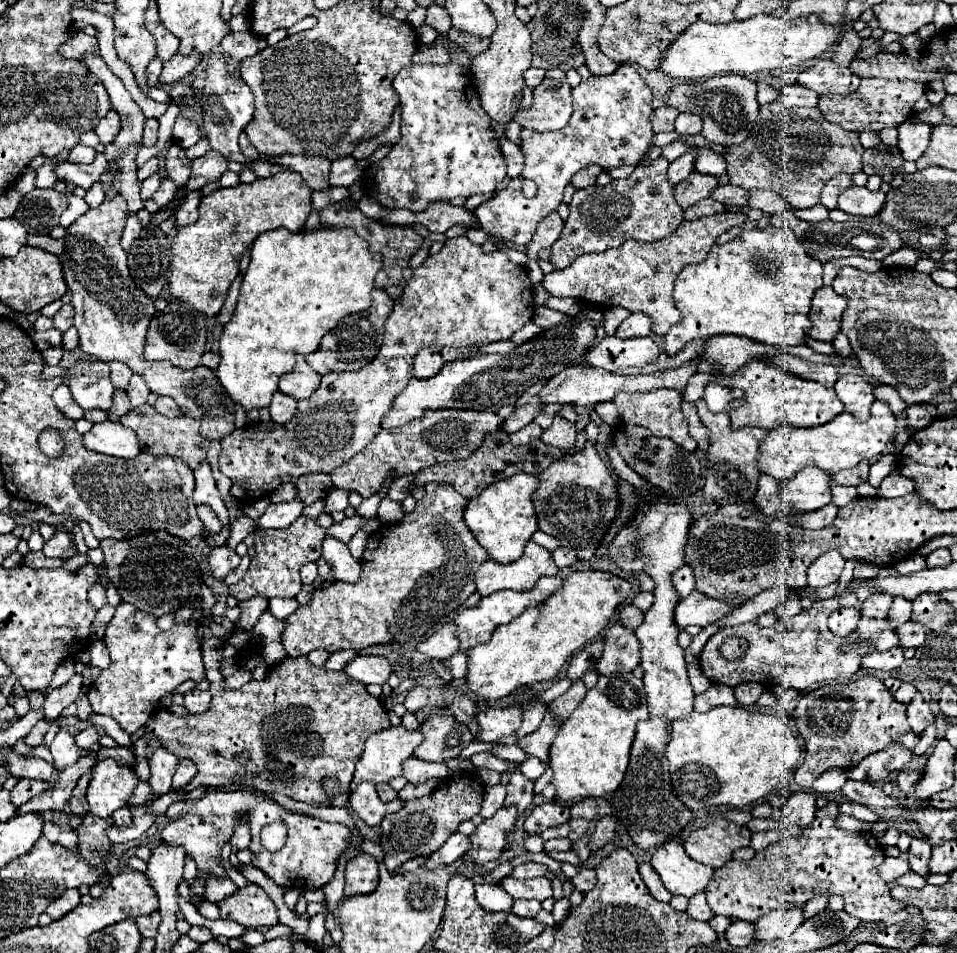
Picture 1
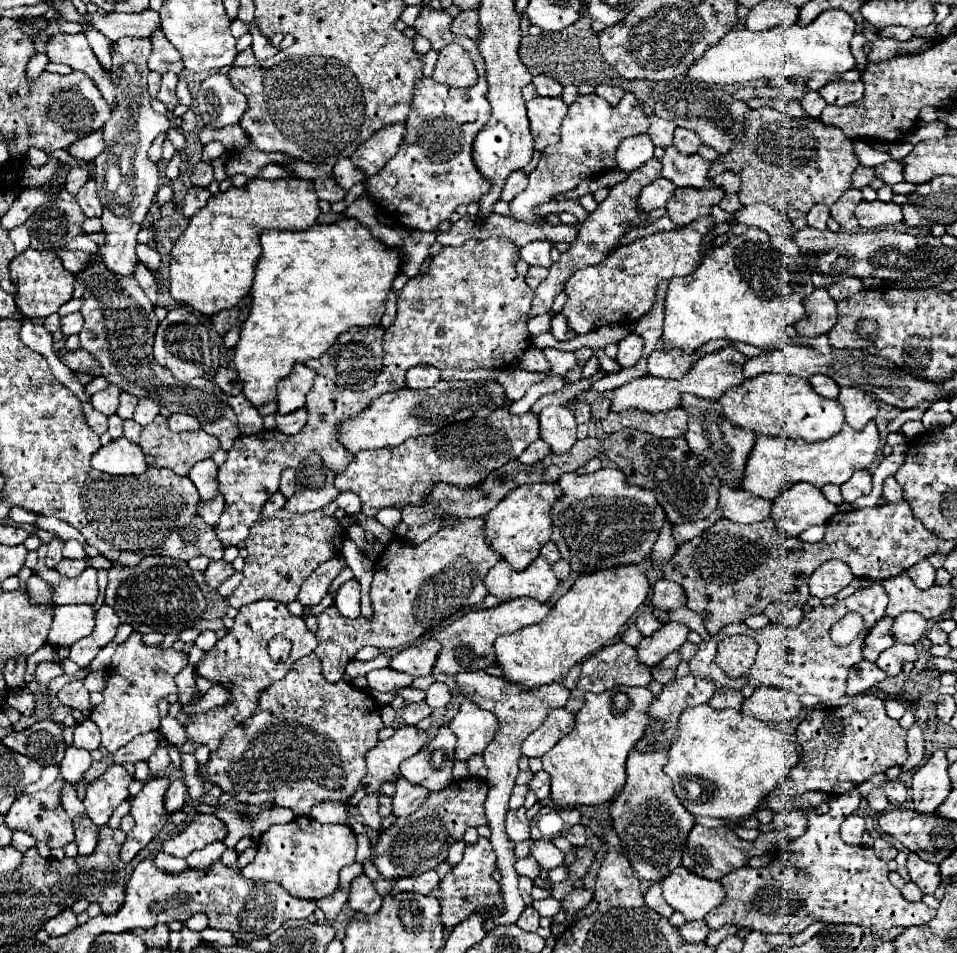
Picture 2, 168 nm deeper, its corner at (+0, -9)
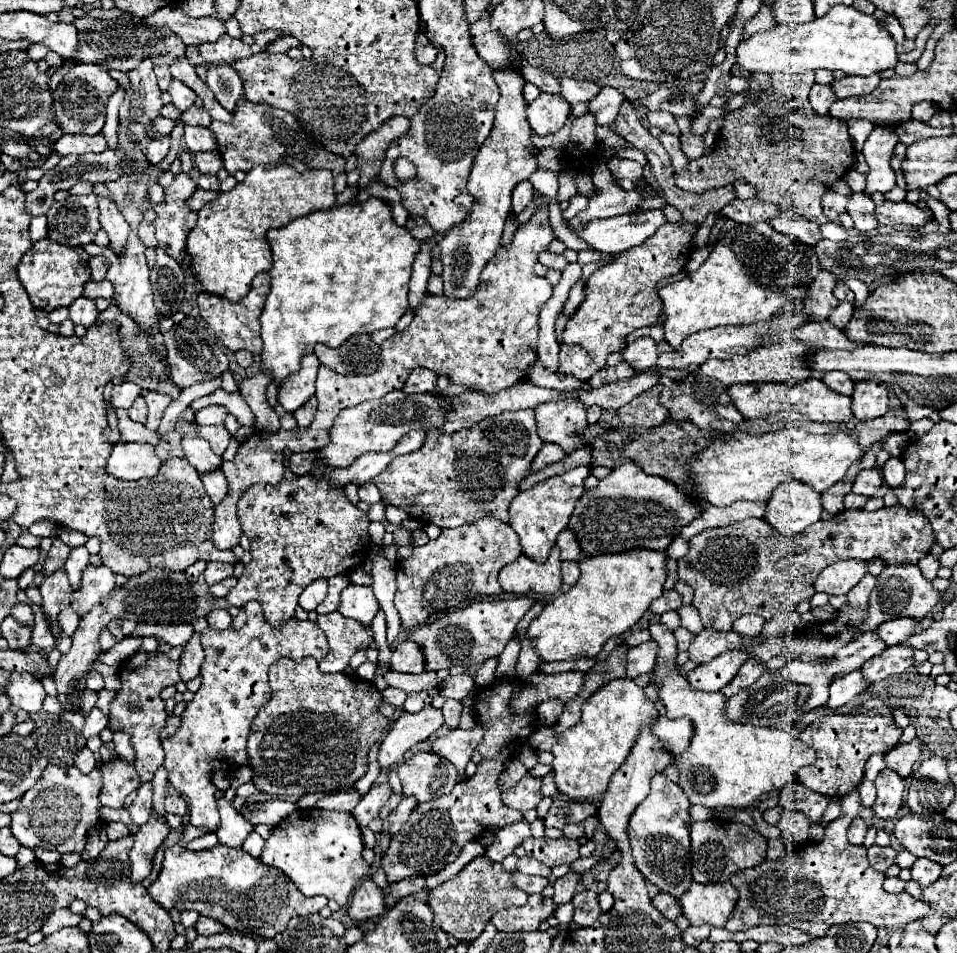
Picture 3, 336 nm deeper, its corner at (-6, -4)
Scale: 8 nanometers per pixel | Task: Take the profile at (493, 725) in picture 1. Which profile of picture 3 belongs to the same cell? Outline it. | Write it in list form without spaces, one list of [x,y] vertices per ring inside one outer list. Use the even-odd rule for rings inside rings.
[[[475,719],[475,727],[473,729],[453,729],[447,737],[441,737],[441,739],[435,741],[431,745],[431,751],[435,751],[437,755],[445,757],[459,771],[463,771],[467,761],[471,759],[471,753],[479,745],[483,733],[485,733],[483,725],[479,725],[477,719]]]

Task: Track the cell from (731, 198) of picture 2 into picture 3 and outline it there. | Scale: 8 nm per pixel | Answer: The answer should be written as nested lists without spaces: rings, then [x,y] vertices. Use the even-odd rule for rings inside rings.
[[[733,199],[729,205],[725,205],[721,215],[737,223],[755,223],[755,221],[769,221],[771,217],[779,215],[779,209],[771,203],[761,203],[757,199],[747,199],[747,201]]]

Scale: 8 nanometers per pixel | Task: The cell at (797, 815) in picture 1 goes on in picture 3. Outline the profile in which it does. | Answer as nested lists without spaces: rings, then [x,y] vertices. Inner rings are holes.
[[[781,811],[781,823],[777,825],[784,839],[791,838],[794,842],[803,843],[809,835],[809,819],[799,811]]]

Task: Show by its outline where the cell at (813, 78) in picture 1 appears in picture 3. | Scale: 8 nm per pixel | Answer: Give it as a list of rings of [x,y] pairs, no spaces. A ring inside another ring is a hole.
[[[879,75],[843,77],[843,79],[835,79],[831,85],[833,85],[833,93],[835,93],[837,99],[847,99],[847,97],[857,97],[857,95],[871,93],[879,85],[879,81],[881,81]]]

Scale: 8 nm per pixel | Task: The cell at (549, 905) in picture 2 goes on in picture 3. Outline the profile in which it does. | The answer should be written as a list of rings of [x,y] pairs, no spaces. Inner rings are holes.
[[[563,903],[563,905],[557,905],[555,909],[555,919],[559,921],[559,925],[567,925],[573,917],[573,905],[571,903]]]

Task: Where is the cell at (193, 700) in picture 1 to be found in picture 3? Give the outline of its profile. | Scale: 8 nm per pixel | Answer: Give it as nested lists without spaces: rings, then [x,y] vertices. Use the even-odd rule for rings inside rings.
[[[195,633],[187,645],[185,645],[185,651],[181,655],[181,665],[179,665],[179,675],[181,675],[181,681],[191,681],[193,677],[199,675],[199,665],[203,661],[203,647],[201,647],[201,641],[199,641],[199,635]]]

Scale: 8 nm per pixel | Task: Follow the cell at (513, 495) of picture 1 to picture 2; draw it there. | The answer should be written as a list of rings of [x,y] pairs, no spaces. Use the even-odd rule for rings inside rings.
[[[527,484],[513,490],[495,510],[491,510],[491,514],[485,516],[485,536],[491,540],[493,550],[499,552],[517,572],[525,570],[551,540],[551,508],[561,496],[563,490],[559,484]]]

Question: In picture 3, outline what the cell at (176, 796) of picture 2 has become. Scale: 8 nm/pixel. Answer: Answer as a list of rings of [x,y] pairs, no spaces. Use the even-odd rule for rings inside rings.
[[[167,795],[165,797],[165,811],[167,813],[175,813],[175,815],[179,815],[179,817],[185,817],[187,815],[187,803],[185,803],[185,799],[181,797],[181,795]]]

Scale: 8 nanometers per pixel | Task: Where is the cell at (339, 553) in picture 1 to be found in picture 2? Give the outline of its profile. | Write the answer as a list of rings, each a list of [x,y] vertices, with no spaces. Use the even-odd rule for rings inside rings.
[[[353,578],[349,582],[345,582],[337,596],[335,596],[335,608],[339,610],[341,616],[345,618],[359,618],[361,610],[359,610],[359,582]]]

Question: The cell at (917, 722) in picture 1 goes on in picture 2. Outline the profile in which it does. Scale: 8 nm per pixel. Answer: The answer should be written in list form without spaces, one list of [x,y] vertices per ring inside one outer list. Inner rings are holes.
[[[913,724],[913,726],[907,730],[907,756],[909,756],[909,758],[905,760],[905,764],[901,766],[901,770],[907,772],[907,770],[917,768],[917,766],[921,764],[921,760],[923,760],[923,754],[925,754],[923,730],[921,730],[917,724]]]

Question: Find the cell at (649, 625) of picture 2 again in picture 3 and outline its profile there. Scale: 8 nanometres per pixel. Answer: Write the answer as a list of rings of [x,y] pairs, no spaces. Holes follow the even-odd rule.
[[[661,621],[649,625],[651,639],[659,643],[659,657],[655,665],[653,683],[661,687],[659,699],[667,707],[667,717],[689,717],[693,721],[693,737],[689,749],[681,757],[675,757],[679,769],[679,787],[693,805],[705,805],[709,809],[751,807],[763,793],[781,791],[795,779],[795,773],[815,761],[815,749],[807,747],[787,731],[771,727],[755,727],[729,721],[725,717],[725,697],[721,691],[705,693],[685,687],[685,677],[679,675],[675,665],[677,641]]]

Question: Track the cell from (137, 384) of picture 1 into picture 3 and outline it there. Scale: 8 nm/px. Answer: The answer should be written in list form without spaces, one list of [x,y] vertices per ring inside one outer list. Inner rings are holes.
[[[145,391],[143,393],[145,401],[147,401],[147,407],[149,407],[149,415],[147,415],[147,427],[151,431],[157,431],[161,419],[163,419],[163,411],[169,407],[171,403],[171,397],[163,395],[163,393],[155,393],[155,391]]]

